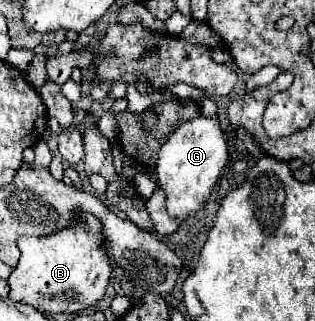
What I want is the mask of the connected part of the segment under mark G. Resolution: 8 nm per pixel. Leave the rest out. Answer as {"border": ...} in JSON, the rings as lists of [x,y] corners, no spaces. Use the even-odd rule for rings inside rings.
{"border":[[[197,116],[183,122],[161,146],[157,160],[157,178],[159,186],[167,194],[167,212],[169,216],[185,222],[197,210],[201,210],[215,186],[223,166],[227,164],[227,142],[223,138],[219,120],[215,116]]]}

